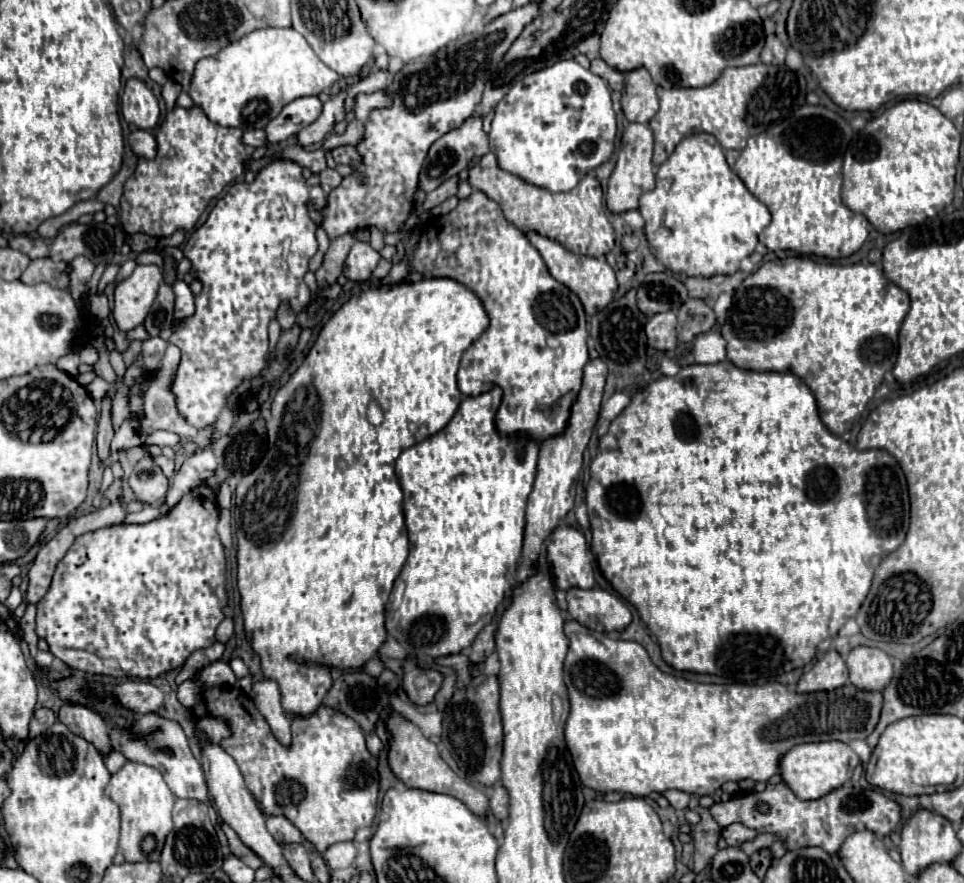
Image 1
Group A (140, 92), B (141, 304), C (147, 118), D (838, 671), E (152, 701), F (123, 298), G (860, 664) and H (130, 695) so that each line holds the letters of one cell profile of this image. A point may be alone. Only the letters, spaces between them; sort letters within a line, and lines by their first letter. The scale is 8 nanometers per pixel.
A C
B F
D
E H
G

